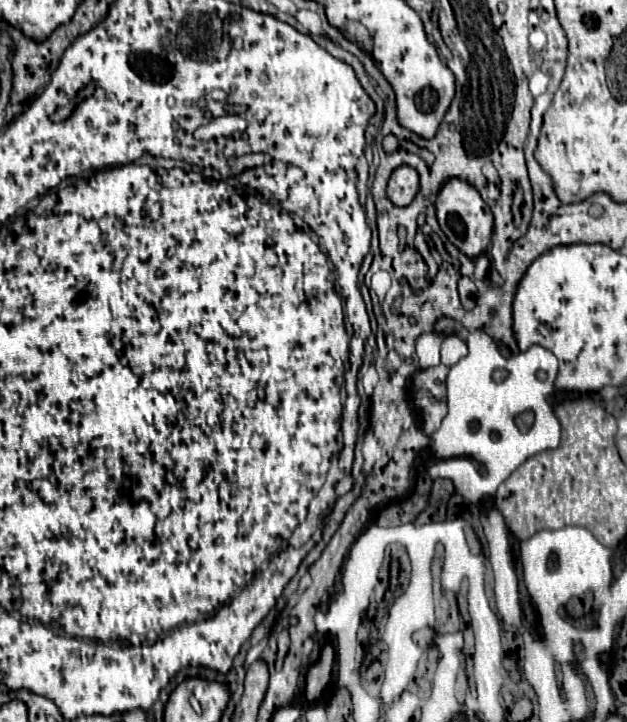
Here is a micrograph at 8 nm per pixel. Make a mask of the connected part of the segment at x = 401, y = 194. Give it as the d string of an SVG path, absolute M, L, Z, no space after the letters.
M399 166L391 172L387 196L395 206L409 206L419 190L419 174L411 166Z

